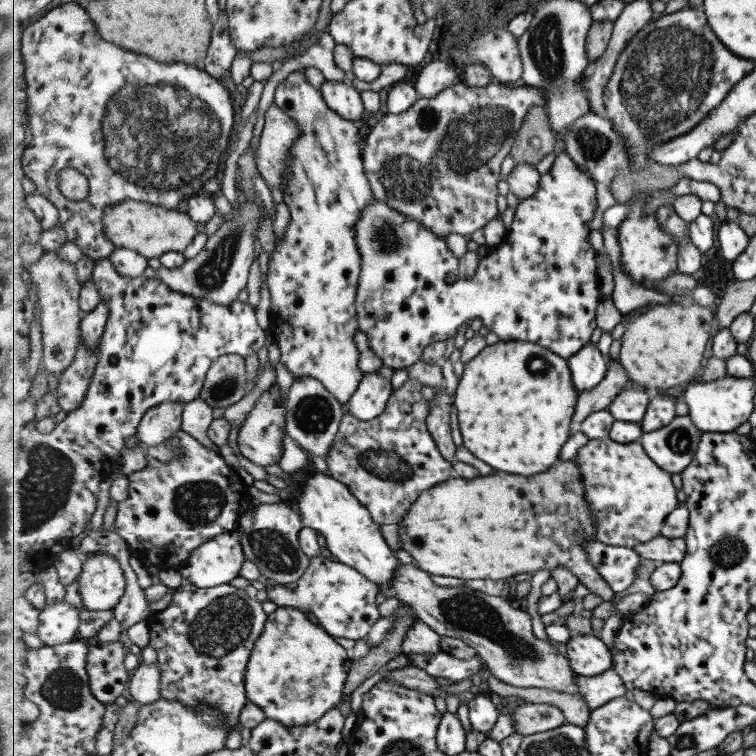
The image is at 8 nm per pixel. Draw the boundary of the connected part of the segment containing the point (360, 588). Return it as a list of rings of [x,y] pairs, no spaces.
[[[322,555],[312,558],[309,568],[299,579],[295,589],[275,584],[275,586],[267,585],[265,590],[267,598],[278,607],[291,606],[307,614],[313,614],[318,624],[334,637],[349,638],[354,641],[364,638],[381,618],[379,605],[375,604],[379,596],[378,584],[367,579],[352,566],[329,560]]]

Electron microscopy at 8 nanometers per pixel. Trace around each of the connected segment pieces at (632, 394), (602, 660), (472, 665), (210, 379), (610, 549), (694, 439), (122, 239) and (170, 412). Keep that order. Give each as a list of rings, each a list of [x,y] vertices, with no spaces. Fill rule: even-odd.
[[[625,388],[617,396],[616,400],[608,407],[616,421],[624,421],[641,424],[650,406],[653,392],[645,388]]]
[[[598,633],[572,634],[563,646],[565,655],[575,674],[594,678],[614,668],[614,656],[611,647],[607,646]]]
[[[443,651],[439,654],[409,654],[409,666],[411,665],[422,668],[430,676],[461,682],[480,674],[485,664],[479,654],[463,660]]]
[[[228,354],[219,357],[207,373],[200,398],[212,408],[239,403],[255,387],[247,374],[246,357]]]
[[[582,540],[582,545],[585,546],[587,554],[591,556],[595,568],[602,573],[603,578],[607,580],[615,592],[625,592],[635,584],[637,570],[639,570],[639,566],[643,564],[644,560],[639,551],[635,551],[635,549],[628,546],[609,546],[599,540]]]
[[[687,414],[677,416],[667,427],[643,434],[640,441],[660,468],[681,475],[693,463],[703,436]]]
[[[126,201],[106,211],[107,237],[117,248],[128,248],[149,258],[161,258],[168,252],[183,252],[199,234],[199,224],[189,215],[178,209],[167,209],[155,204],[140,201]]]
[[[168,401],[151,408],[139,424],[136,439],[145,448],[160,446],[182,431],[184,405]]]

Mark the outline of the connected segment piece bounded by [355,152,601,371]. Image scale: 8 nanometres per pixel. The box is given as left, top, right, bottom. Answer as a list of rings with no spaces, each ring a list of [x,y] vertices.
[[[563,152],[556,156],[551,168],[542,174],[539,190],[534,196],[523,199],[516,207],[515,218],[510,232],[507,234],[506,240],[500,246],[496,246],[496,250],[486,255],[477,268],[477,274],[469,280],[461,278],[458,274],[460,259],[455,256],[452,250],[449,250],[447,242],[442,237],[437,236],[433,230],[427,228],[425,224],[419,224],[419,220],[411,220],[407,218],[403,212],[399,212],[397,208],[391,208],[385,201],[373,201],[369,207],[365,208],[363,216],[359,218],[356,224],[357,240],[359,251],[362,252],[362,279],[359,280],[358,288],[358,321],[361,331],[365,335],[369,335],[369,343],[371,349],[385,361],[385,366],[393,371],[401,369],[401,367],[413,366],[417,360],[421,360],[423,350],[433,344],[433,342],[445,342],[449,338],[455,336],[459,332],[459,328],[465,323],[471,323],[474,318],[480,318],[482,324],[498,335],[499,340],[503,341],[529,341],[532,343],[542,344],[550,348],[553,352],[559,353],[559,356],[568,358],[577,355],[579,351],[586,345],[591,343],[591,336],[597,330],[597,300],[601,302],[601,292],[599,292],[599,262],[597,262],[597,249],[591,243],[591,226],[589,222],[593,222],[595,215],[598,215],[598,191],[596,182],[592,175],[587,174],[585,168],[581,169],[571,155]]]

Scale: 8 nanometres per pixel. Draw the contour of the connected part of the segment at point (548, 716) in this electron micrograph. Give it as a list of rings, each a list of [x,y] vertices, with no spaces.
[[[523,702],[512,711],[517,732],[527,735],[547,732],[565,724],[566,714],[553,704],[535,704]]]

